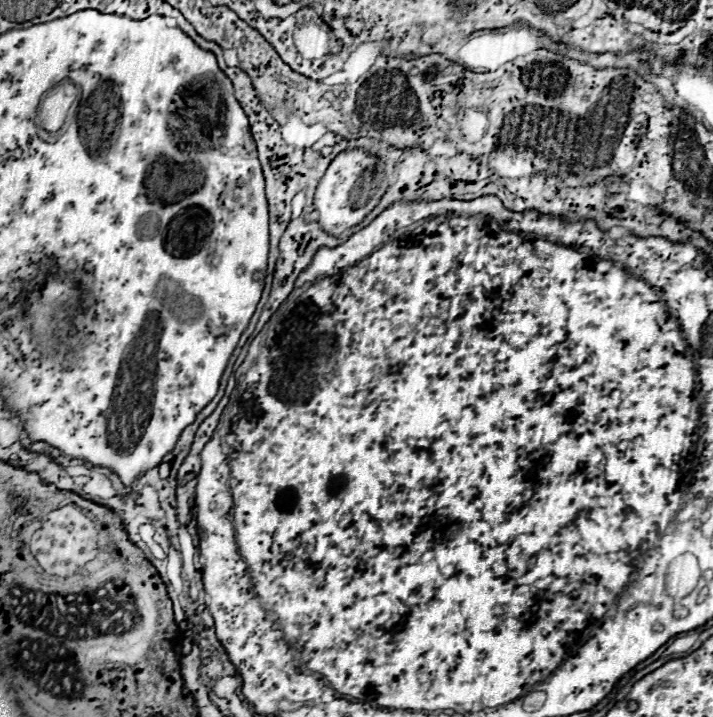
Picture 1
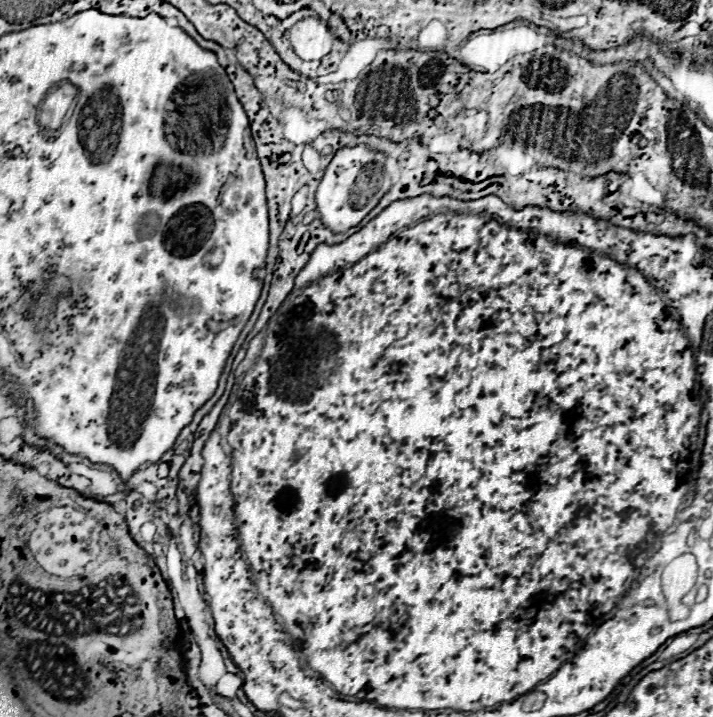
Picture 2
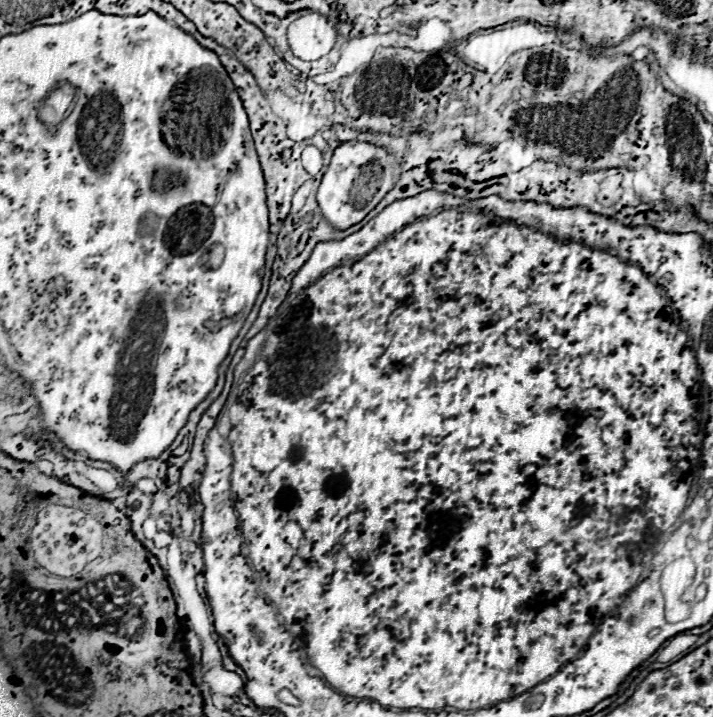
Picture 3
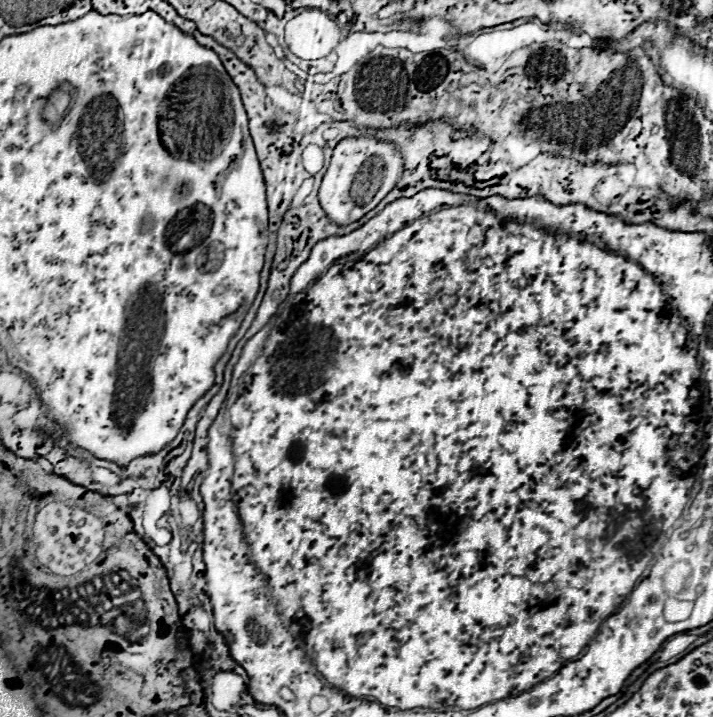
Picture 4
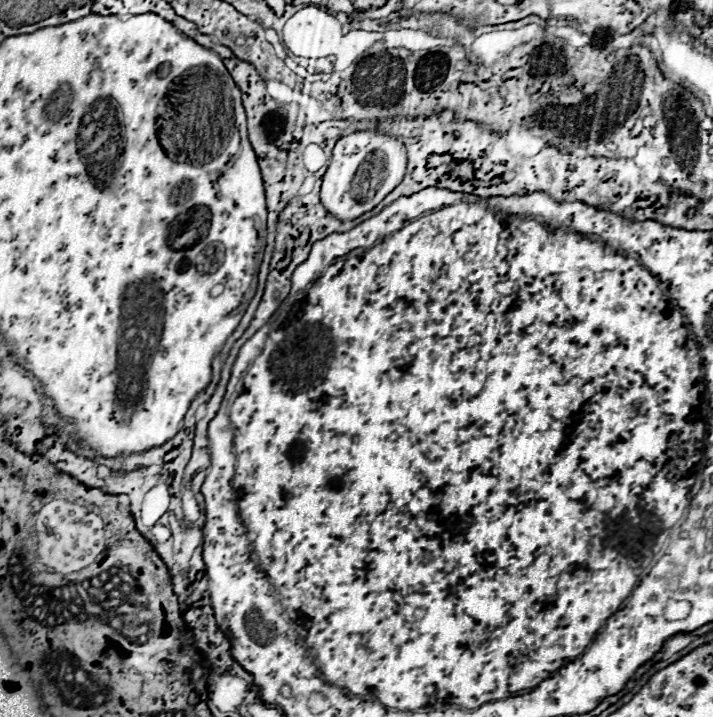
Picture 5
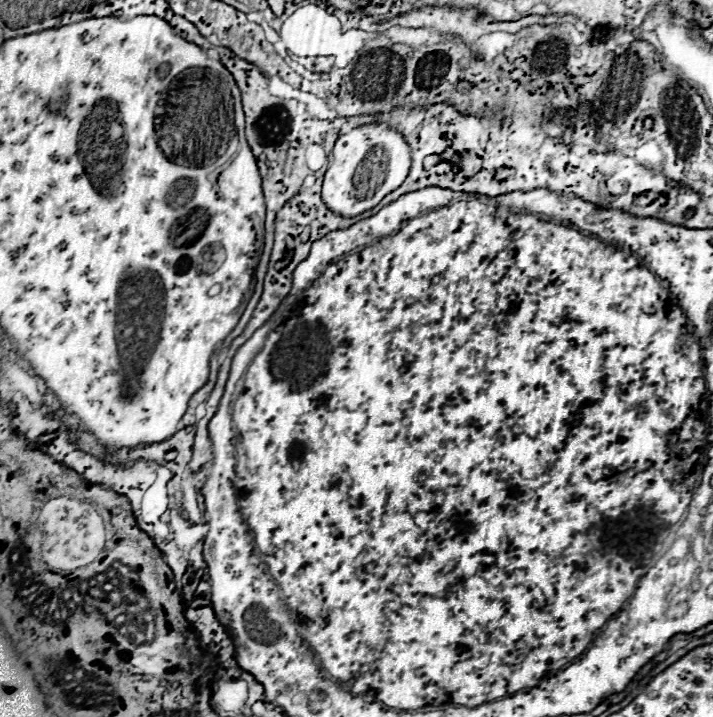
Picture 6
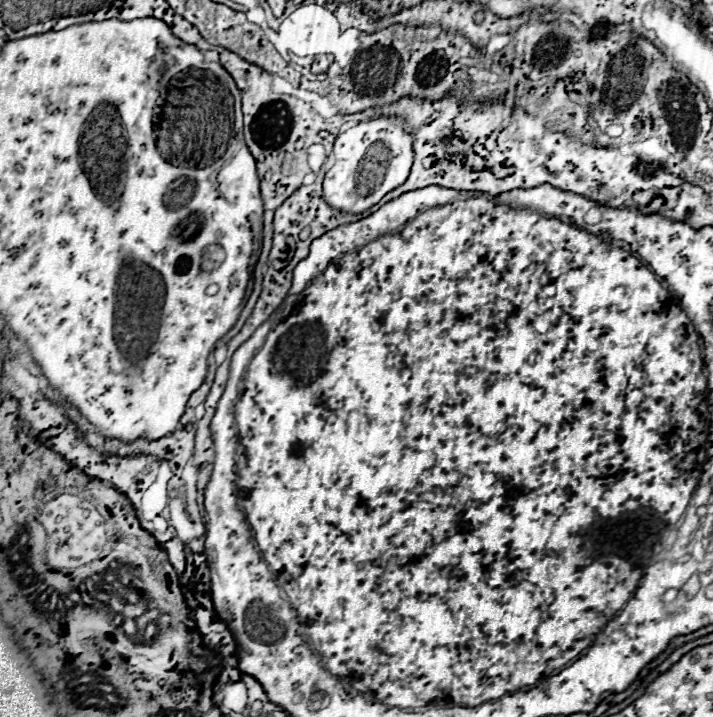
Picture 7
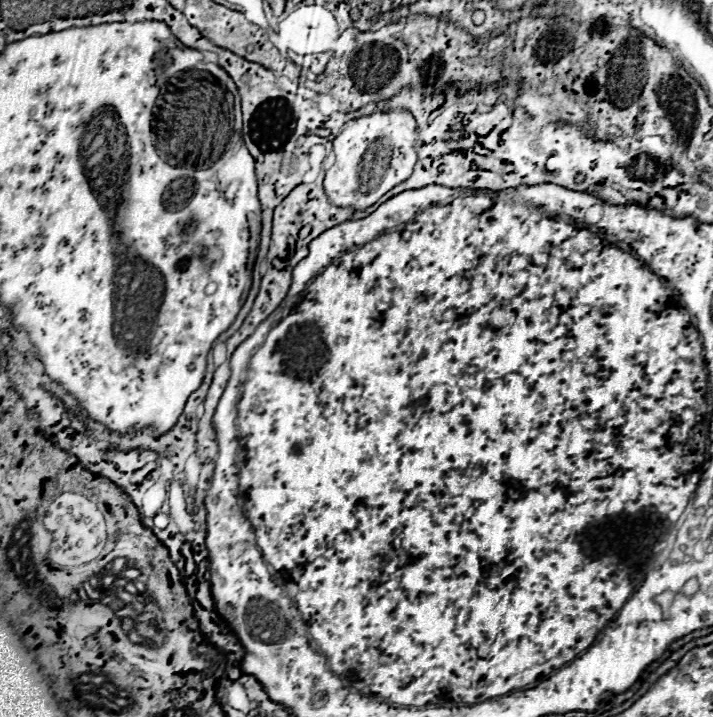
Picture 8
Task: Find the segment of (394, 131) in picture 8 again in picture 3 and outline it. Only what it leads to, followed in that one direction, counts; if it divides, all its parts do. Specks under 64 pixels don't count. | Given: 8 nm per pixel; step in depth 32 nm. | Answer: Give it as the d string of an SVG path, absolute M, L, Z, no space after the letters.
M346 142L334 150L332 162L324 172L322 184L316 194L320 212L324 212L324 220L328 220L332 228L346 230L358 224L392 190L392 172L384 172L388 160L390 154L384 148L378 148L368 142Z

